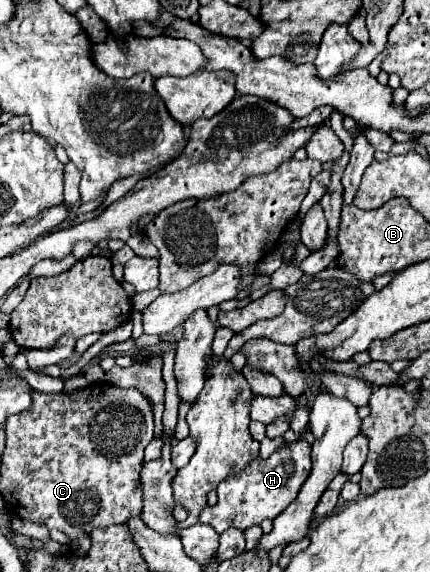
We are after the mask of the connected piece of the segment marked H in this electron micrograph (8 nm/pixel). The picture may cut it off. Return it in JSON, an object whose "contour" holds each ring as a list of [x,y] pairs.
{"contour":[[[297,440],[285,448],[279,448],[269,458],[251,460],[239,474],[227,476],[217,486],[217,504],[205,506],[199,514],[199,522],[211,524],[219,534],[231,526],[237,530],[247,530],[263,520],[275,520],[299,494],[303,482],[311,474],[311,444],[307,440]]]}

